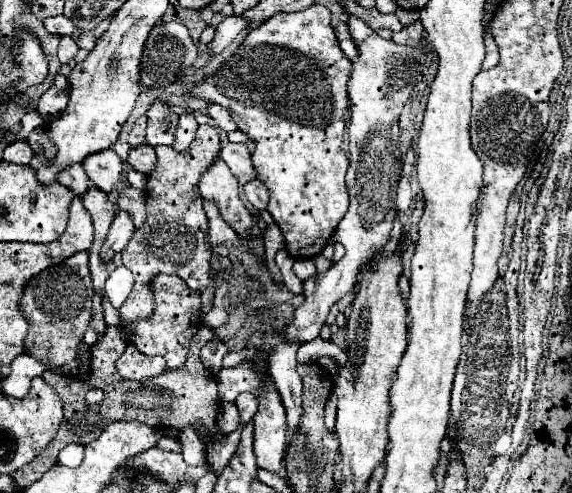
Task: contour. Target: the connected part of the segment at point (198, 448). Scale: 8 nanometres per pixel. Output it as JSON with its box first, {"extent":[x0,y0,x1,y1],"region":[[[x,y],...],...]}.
{"extent":[179,427,209,471],"region":[[[185,427],[179,433],[179,441],[183,445],[183,457],[187,465],[195,465],[195,467],[203,467],[209,471],[209,463],[203,455],[203,441],[195,435],[195,431],[191,427]]]}

